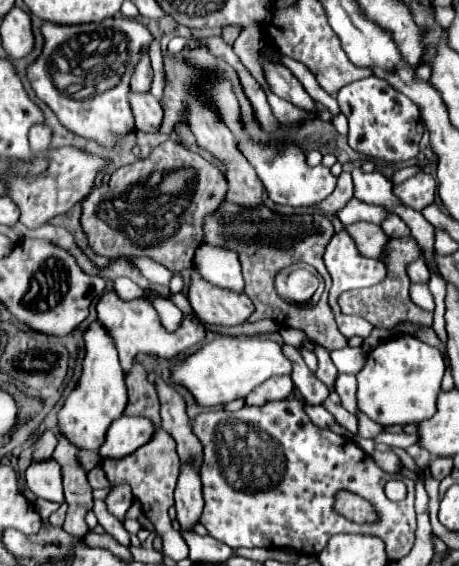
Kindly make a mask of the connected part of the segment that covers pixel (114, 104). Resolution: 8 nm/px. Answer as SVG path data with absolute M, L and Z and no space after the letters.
M110 17L100 23L86 23L76 27L56 27L54 23L44 23L40 31L44 37L42 53L32 65L26 67L26 77L34 93L56 113L58 121L66 129L84 139L92 139L106 149L112 149L135 127L128 97L130 75L136 69L142 51L152 43L150 31L140 21L130 21L128 17Z

